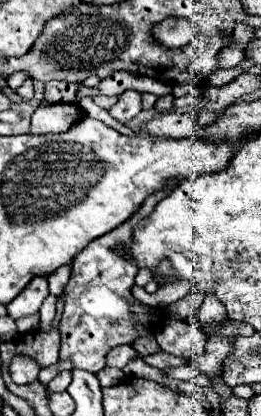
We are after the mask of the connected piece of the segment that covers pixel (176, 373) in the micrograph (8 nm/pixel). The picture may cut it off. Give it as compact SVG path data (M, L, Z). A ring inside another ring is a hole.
M186 363L186 365L178 367L178 369L168 369L168 371L164 371L164 375L166 375L166 377L172 377L172 379L180 379L180 381L188 381L188 379L196 377L196 375L198 375L198 371L196 371L194 367L190 367L190 365Z

